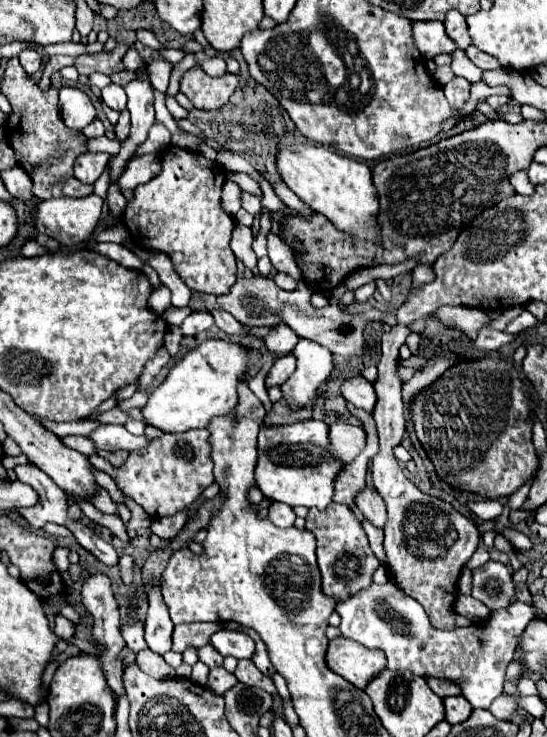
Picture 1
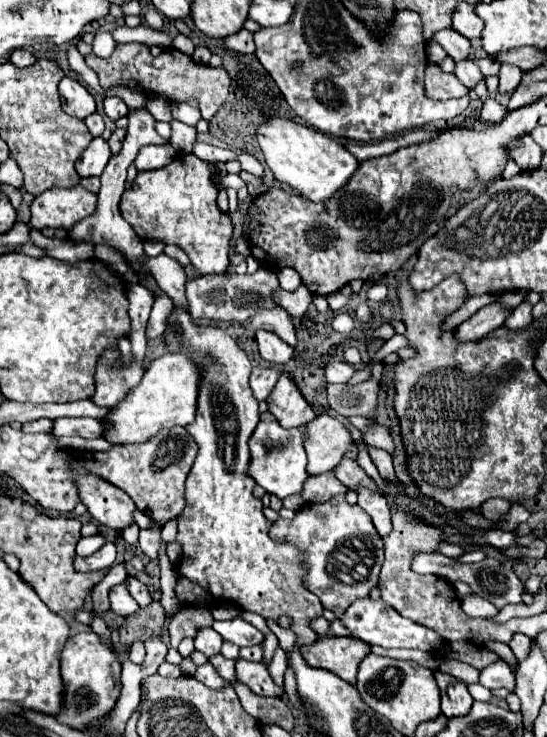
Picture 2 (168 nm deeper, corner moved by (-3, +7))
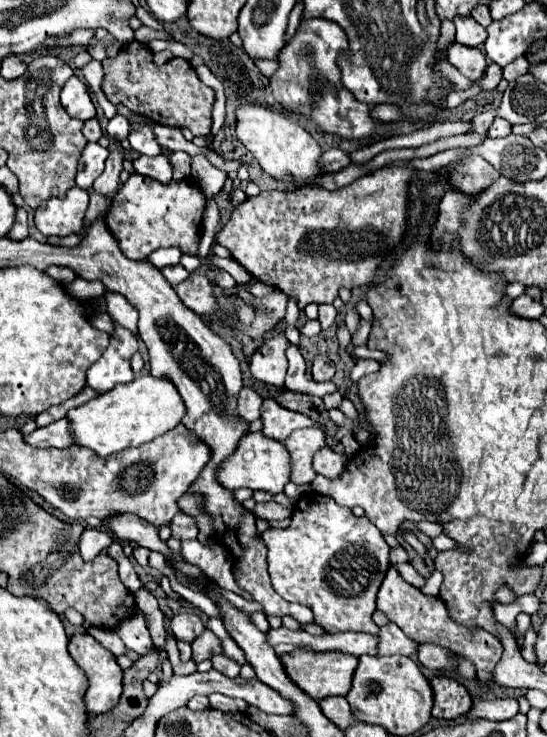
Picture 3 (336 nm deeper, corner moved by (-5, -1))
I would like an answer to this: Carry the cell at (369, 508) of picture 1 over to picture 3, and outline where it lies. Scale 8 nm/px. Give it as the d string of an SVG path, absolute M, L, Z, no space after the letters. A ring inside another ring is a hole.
M322 447L320 453L316 451L314 459L312 459L312 467L316 473L324 475L324 477L338 477L344 471L346 465L346 457L334 453L330 447Z

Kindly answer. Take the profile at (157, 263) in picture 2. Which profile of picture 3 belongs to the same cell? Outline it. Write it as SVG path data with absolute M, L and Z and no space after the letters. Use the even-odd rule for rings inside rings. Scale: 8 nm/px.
M172 265L172 267L164 267L162 275L170 285L178 285L178 281L184 281L188 277L188 271L182 265Z

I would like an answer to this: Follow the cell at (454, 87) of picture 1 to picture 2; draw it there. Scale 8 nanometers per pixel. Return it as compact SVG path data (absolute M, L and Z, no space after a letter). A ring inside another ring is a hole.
M470 59L456 63L454 75L456 75L456 79L458 79L462 85L466 85L466 87L474 87L474 85L482 79L480 69L478 69Z

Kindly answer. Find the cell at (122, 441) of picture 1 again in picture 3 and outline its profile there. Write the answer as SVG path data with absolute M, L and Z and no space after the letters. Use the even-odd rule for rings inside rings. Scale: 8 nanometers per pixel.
M68 419L54 421L46 427L36 427L32 433L24 435L24 443L32 447L70 447L72 435L68 433Z

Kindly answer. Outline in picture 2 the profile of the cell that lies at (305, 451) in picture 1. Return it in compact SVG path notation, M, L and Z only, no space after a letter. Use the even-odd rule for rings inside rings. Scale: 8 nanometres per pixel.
M264 413L260 417L260 423L254 431L254 437L250 437L250 451L252 451L252 463L250 463L250 477L264 487L270 495L278 495L280 499L286 499L290 495L298 495L304 489L306 479L310 477L306 471L306 445L308 433L304 427L296 429L284 429L272 413Z

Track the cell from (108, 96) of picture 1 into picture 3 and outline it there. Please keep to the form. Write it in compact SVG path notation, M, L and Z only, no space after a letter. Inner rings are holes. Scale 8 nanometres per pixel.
M116 115L114 119L110 119L110 123L108 123L108 127L106 127L108 135L114 137L116 141L124 141L124 139L128 137L128 129L130 129L128 119L122 117L122 115Z

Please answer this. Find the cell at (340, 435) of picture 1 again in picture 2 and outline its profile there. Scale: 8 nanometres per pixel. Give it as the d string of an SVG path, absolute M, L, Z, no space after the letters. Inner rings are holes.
M318 415L306 425L310 441L306 441L310 475L320 475L334 469L342 457L354 447L354 437L346 425L330 415Z

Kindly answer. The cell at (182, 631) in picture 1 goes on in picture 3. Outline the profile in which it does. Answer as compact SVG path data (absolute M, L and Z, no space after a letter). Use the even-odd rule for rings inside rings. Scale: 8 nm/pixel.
M180 613L172 619L172 631L176 639L192 643L204 631L204 623L196 613Z

